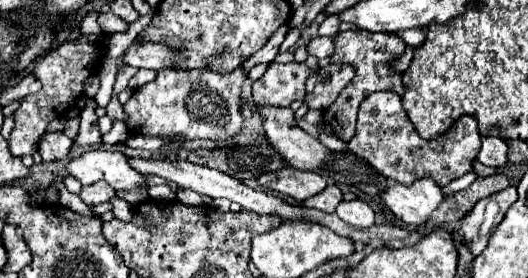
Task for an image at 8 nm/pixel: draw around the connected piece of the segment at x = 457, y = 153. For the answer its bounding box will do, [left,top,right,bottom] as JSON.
[348,91,480,187]

